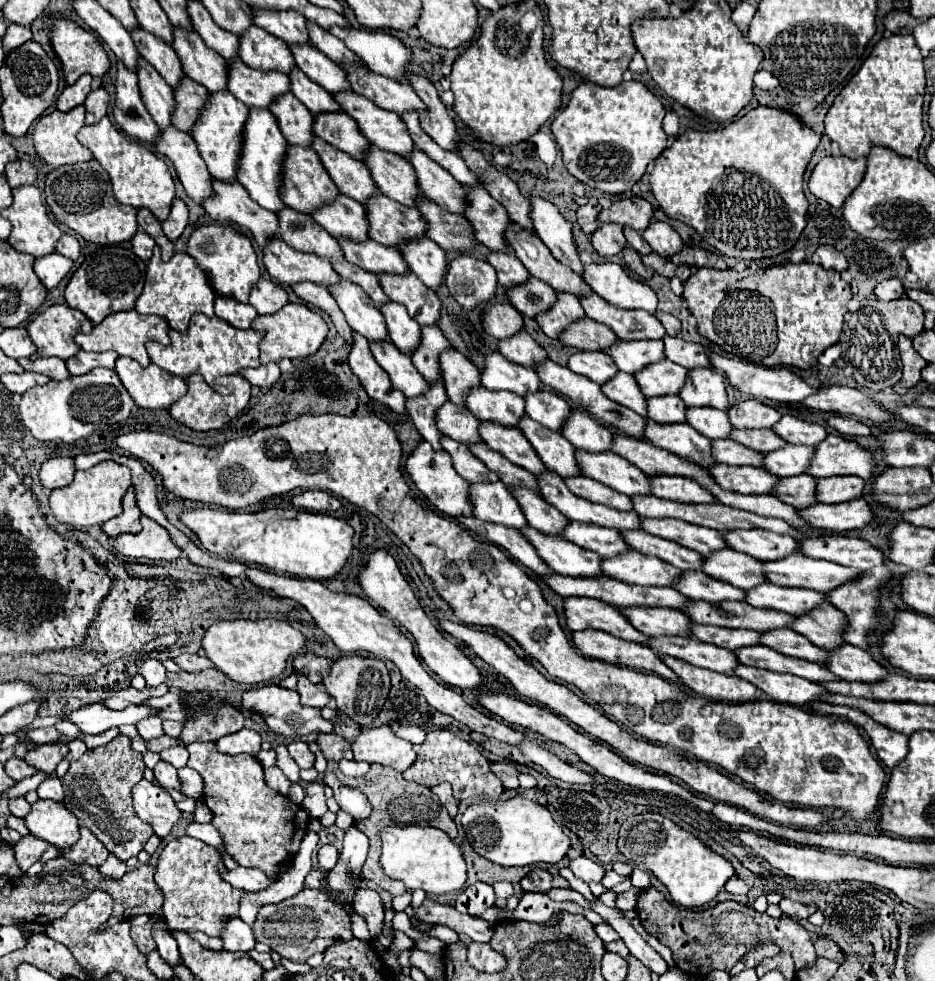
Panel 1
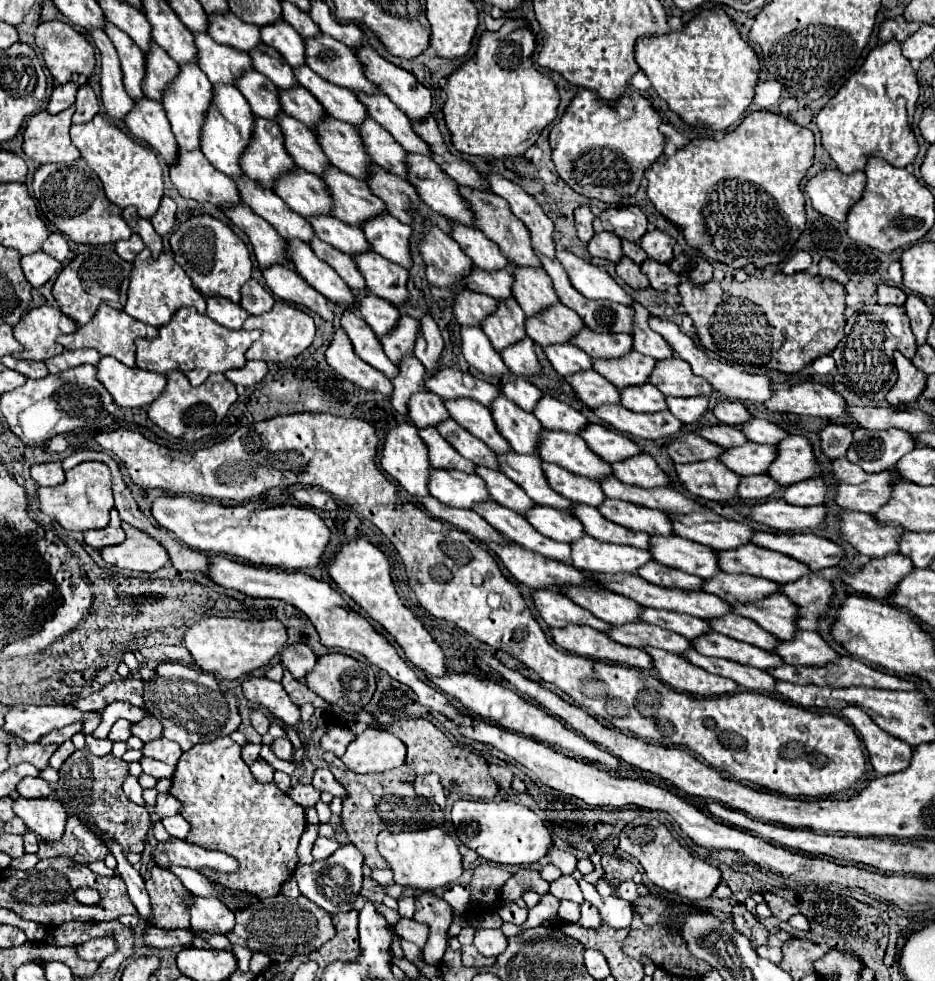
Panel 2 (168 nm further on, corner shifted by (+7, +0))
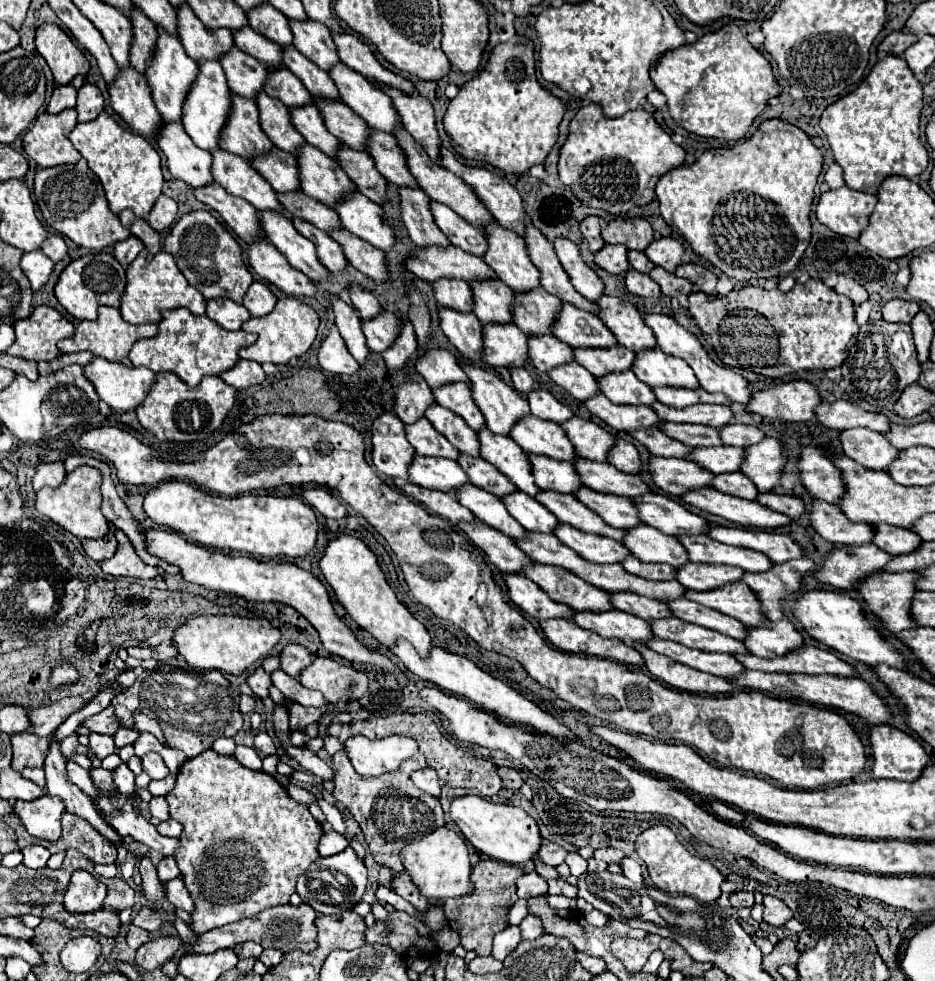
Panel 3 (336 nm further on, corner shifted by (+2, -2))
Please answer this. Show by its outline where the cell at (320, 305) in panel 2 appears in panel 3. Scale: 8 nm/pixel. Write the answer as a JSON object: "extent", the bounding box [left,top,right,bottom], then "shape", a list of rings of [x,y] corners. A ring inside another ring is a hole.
{"extent":[249,241,317,297],"shape":[[[269,241],[249,245],[249,263],[261,279],[269,281],[285,295],[315,297],[317,293],[313,281],[301,271],[293,269]]]}

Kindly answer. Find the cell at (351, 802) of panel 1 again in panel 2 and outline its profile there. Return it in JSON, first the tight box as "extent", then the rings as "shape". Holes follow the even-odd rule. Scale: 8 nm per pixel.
{"extent":[312,767,344,797],"shape":[[[318,767],[314,771],[314,779],[312,779],[312,785],[318,789],[318,791],[328,791],[332,793],[334,797],[344,797],[344,787],[340,787],[340,783],[334,779],[334,775],[330,773],[328,767]]]}

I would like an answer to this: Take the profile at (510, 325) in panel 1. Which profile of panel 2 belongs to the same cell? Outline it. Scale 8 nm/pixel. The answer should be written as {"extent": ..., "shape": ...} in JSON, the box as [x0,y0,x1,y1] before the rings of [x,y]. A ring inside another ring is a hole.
{"extent":[452,289,496,325],"shape":[[[462,289],[456,293],[452,311],[460,325],[480,325],[482,319],[496,309],[496,299],[484,295],[484,293],[472,293],[468,289]]]}

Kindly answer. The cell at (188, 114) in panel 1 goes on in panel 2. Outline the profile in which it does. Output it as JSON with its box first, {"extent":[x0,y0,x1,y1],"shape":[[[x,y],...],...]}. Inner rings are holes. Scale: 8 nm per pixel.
{"extent":[142,43,178,101],"shape":[[[150,43],[150,51],[146,53],[146,75],[142,81],[142,91],[146,97],[154,101],[162,101],[162,91],[172,77],[178,73],[178,63],[168,57],[164,49],[156,43]]]}

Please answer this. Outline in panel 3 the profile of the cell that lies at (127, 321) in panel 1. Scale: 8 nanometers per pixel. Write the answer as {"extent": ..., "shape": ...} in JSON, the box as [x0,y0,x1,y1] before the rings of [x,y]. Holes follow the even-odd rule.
{"extent":[59,307,157,365],"shape":[[[99,307],[99,317],[93,321],[81,321],[77,325],[77,331],[73,337],[65,339],[59,343],[59,349],[63,353],[77,353],[77,351],[91,351],[93,355],[105,357],[109,361],[119,361],[125,365],[131,365],[129,359],[129,351],[133,347],[133,343],[141,337],[155,337],[157,335],[157,325],[147,323],[147,325],[129,325],[125,323],[125,319],[121,319],[119,309],[113,307]]]}

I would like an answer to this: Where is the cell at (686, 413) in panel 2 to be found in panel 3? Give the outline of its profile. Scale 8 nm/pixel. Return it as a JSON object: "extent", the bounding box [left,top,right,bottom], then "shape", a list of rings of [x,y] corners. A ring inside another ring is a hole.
{"extent":[653,387,729,409],"shape":[[[657,387],[653,389],[657,401],[667,407],[683,409],[697,403],[729,403],[729,399],[721,393],[707,393],[701,389],[675,389],[675,387]]]}

